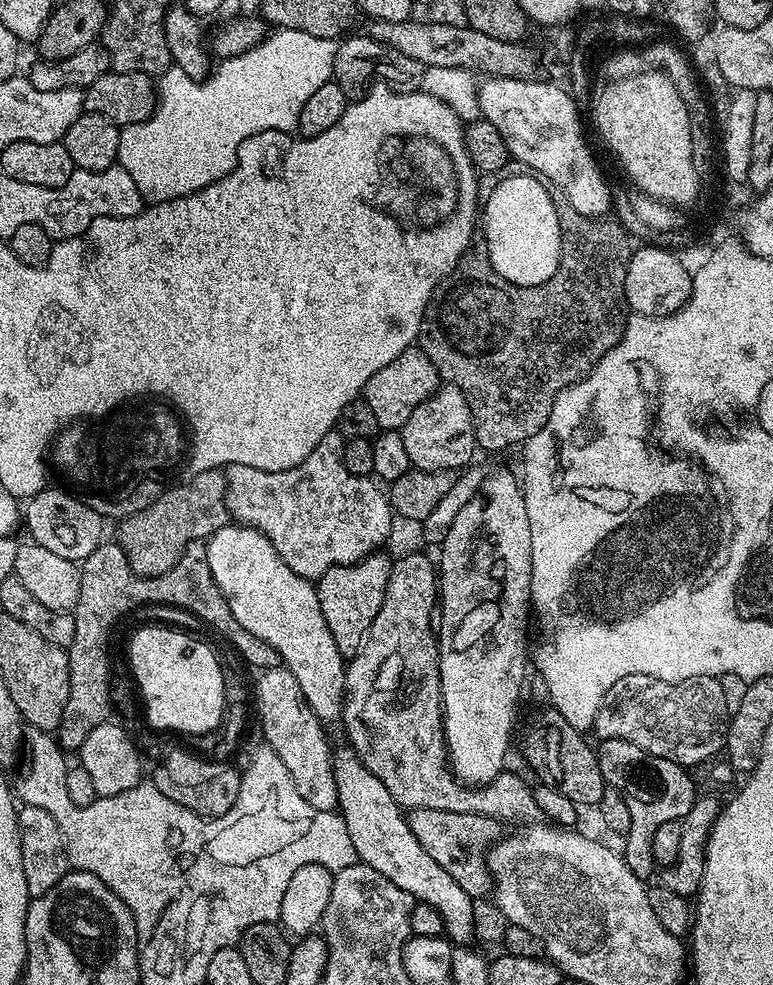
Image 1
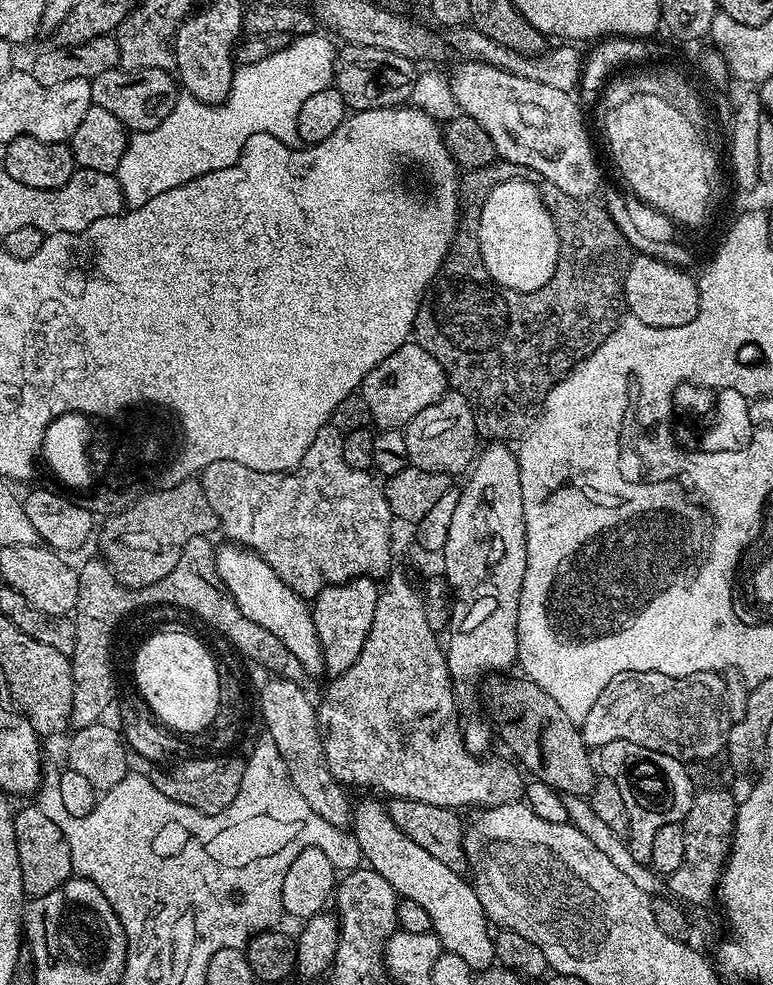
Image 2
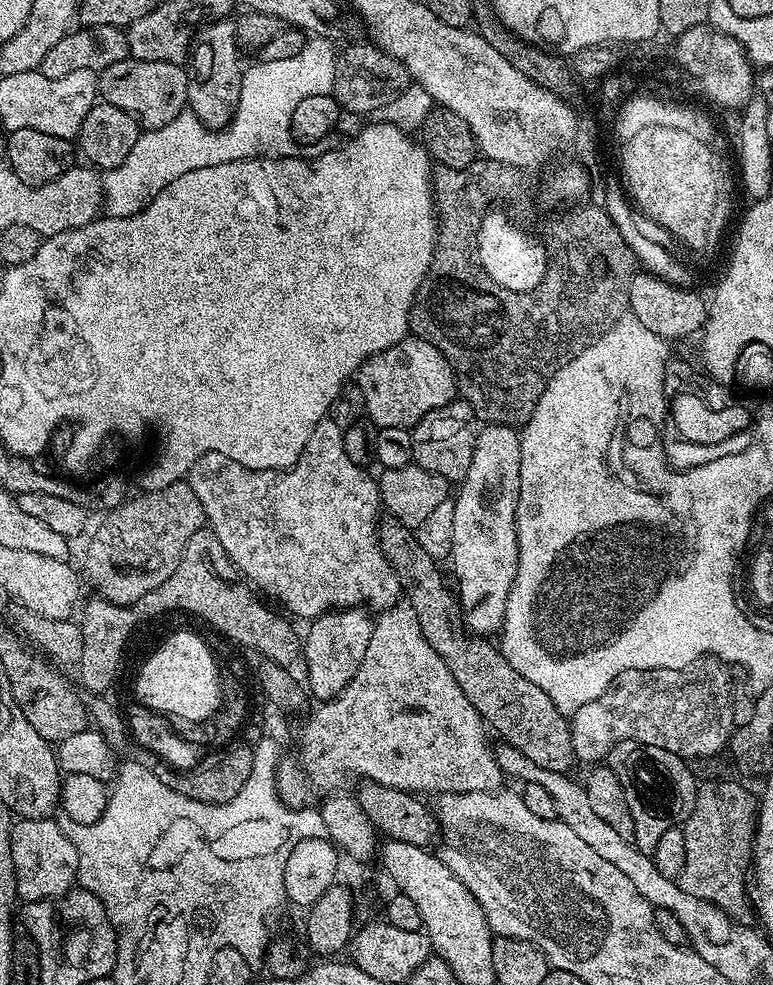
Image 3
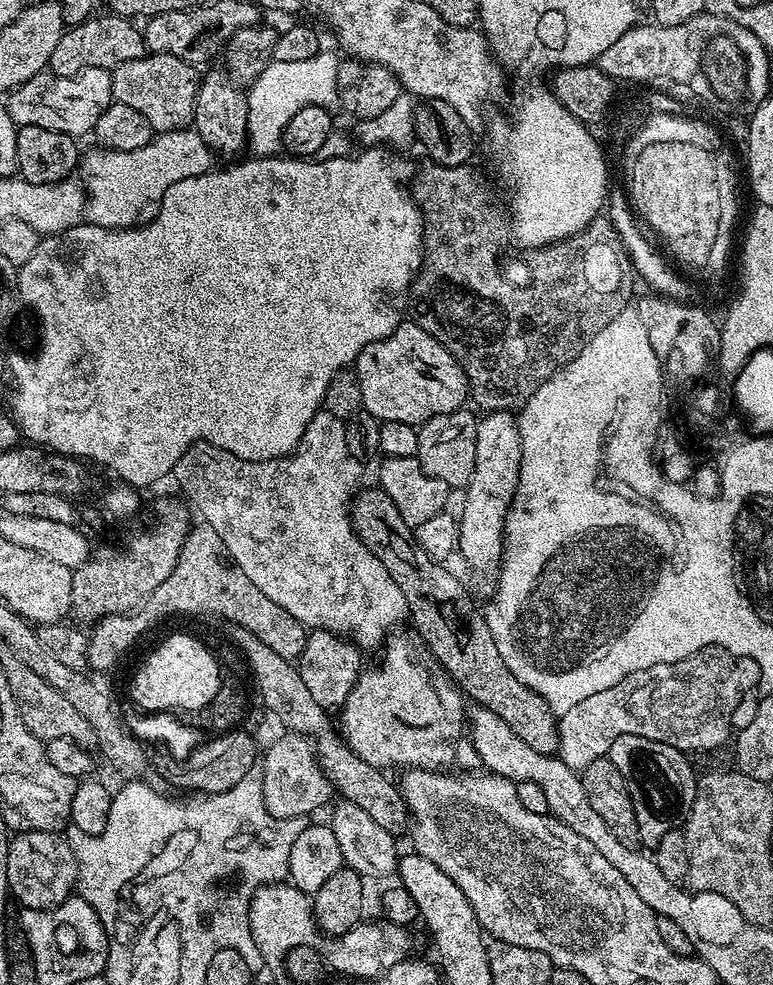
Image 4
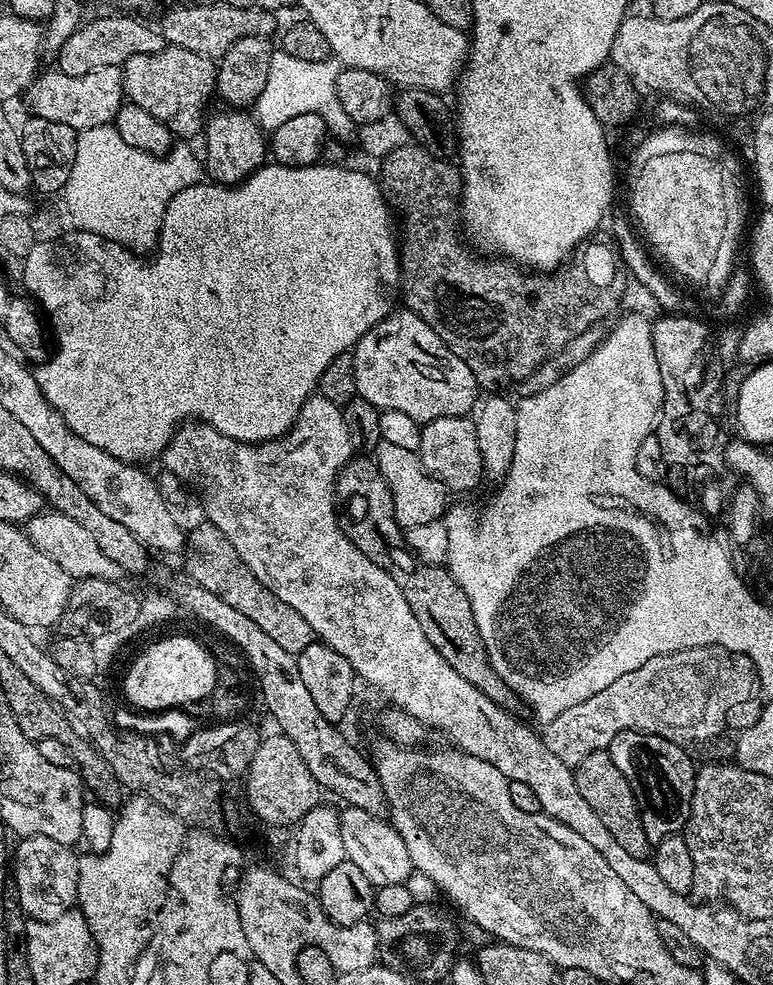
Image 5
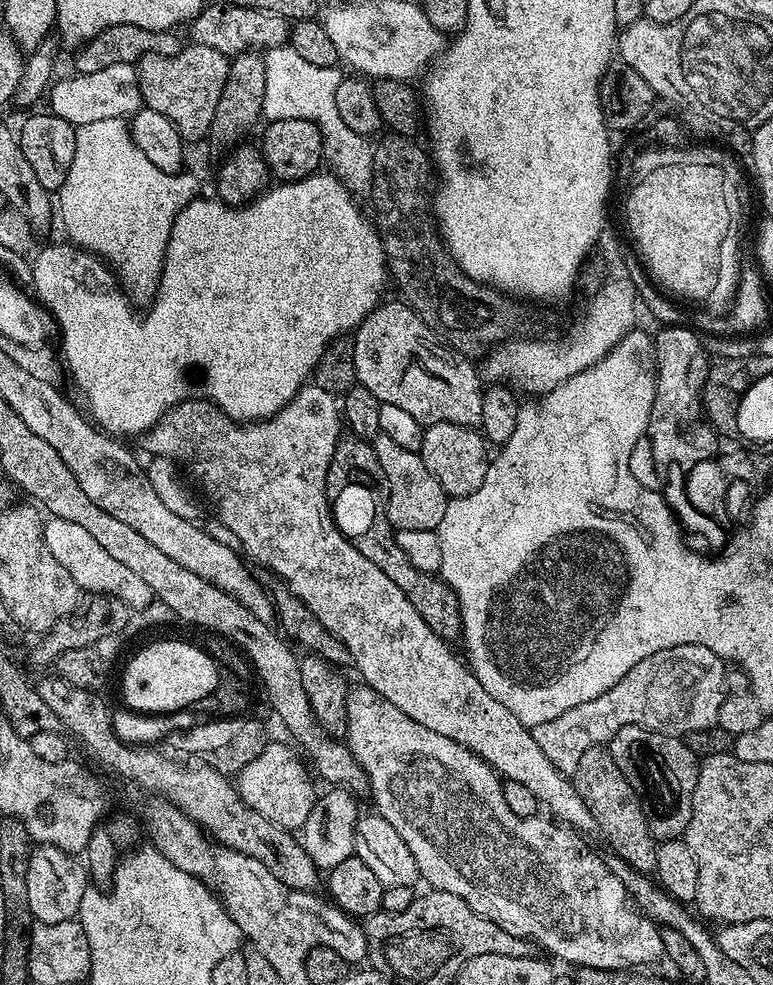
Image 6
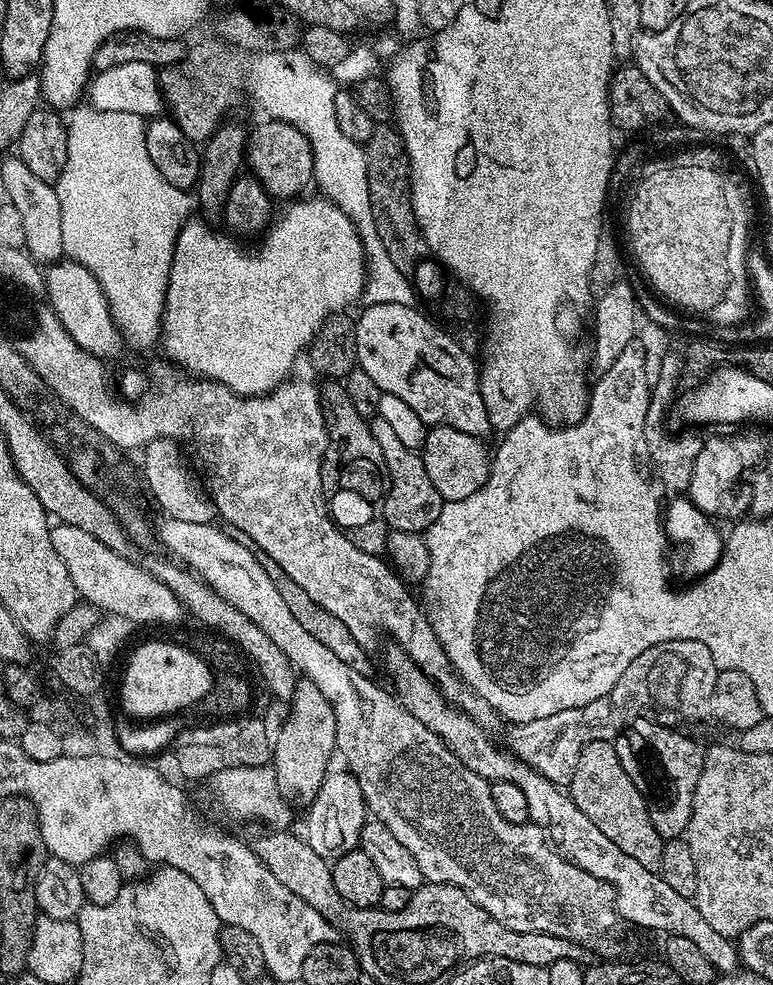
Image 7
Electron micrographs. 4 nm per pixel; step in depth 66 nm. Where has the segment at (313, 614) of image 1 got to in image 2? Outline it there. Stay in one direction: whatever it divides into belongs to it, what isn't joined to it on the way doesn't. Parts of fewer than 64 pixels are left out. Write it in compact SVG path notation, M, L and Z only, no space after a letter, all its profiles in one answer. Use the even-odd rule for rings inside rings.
M224 542L221 548L215 549L214 572L221 585L228 589L228 595L234 598L234 602L242 610L242 614L246 614L246 618L250 618L258 626L266 626L266 630L270 630L276 638L281 640L286 646L286 650L290 650L290 654L294 654L294 658L298 658L298 662L304 667L304 671L309 677L321 675L324 672L324 651L320 645L318 630L314 628L314 618L309 601L298 595L290 586L286 586L286 582L282 582L282 578L278 578L278 574L274 574L272 567L260 555L249 548L241 548L239 544Z

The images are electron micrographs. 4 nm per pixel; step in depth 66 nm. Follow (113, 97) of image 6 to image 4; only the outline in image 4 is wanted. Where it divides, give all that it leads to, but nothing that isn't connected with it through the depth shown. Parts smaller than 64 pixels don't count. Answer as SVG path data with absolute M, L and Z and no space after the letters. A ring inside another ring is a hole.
M86 69L74 77L58 77L45 70L15 88L6 103L10 118L21 128L33 124L42 126L42 130L58 130L83 138L95 129L98 118L114 103L112 74L106 69Z

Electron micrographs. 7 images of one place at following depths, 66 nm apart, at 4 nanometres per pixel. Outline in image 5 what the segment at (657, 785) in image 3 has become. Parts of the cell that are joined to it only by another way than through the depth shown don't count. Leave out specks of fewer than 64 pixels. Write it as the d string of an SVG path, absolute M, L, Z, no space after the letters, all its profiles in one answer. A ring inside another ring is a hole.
M626 730L614 734L607 749L610 758L614 758L614 766L622 770L622 775L626 777L626 782L630 782L630 790L634 790L636 805L642 818L642 830L646 830L646 838L649 845L654 846L662 842L662 838L670 838L683 833L684 827L690 818L690 802L694 794L694 782L698 771L697 765L692 765L692 760L687 756L685 749L681 745L670 742L661 736L647 736L645 732L636 730Z

